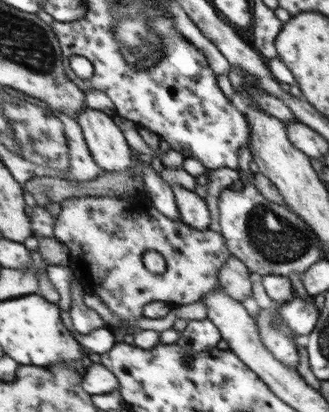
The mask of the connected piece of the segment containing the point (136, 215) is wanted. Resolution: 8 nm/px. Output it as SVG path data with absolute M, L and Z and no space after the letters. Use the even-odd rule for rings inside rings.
M145 190L120 197L70 197L60 203L61 213L55 218L54 237L67 247L70 263L82 280L82 289L89 295L97 295L112 312L127 322L124 327L109 325L113 333L120 328L136 327L136 319L143 316L148 303L163 301L183 306L199 301L208 291L219 287L220 267L231 257L225 238L219 232L191 228L181 220L159 213L151 203ZM149 250L155 250L165 258L163 275L149 273L144 266L142 255Z

